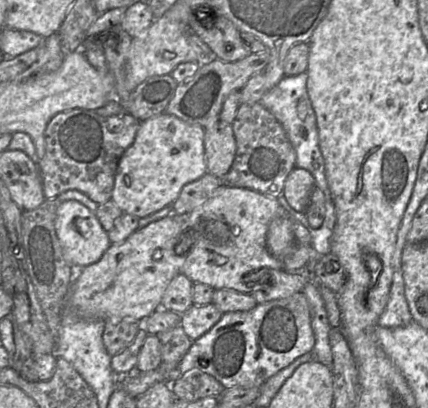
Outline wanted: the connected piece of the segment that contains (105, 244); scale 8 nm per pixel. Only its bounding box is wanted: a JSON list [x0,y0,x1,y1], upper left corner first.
[55,200,112,267]

